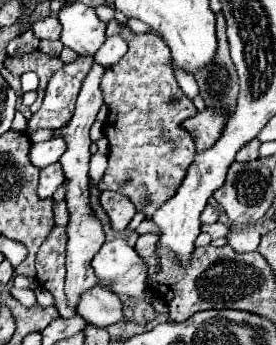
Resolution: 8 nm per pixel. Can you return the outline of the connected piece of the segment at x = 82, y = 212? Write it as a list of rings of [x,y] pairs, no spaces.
[[[92,64],[92,70],[88,72],[82,90],[78,94],[78,102],[76,102],[76,110],[72,120],[62,128],[62,136],[66,140],[66,152],[60,156],[60,164],[64,170],[64,178],[66,178],[66,204],[68,204],[68,214],[70,214],[70,222],[66,228],[66,296],[68,296],[68,304],[76,308],[78,298],[82,292],[86,292],[88,288],[96,286],[99,280],[90,266],[92,258],[96,256],[96,252],[100,250],[100,246],[104,244],[104,232],[102,232],[102,224],[100,220],[92,214],[90,208],[90,188],[88,188],[88,162],[90,162],[90,128],[96,120],[96,114],[100,110],[100,106],[104,104],[102,100],[102,90],[100,90],[100,78],[104,74],[104,68],[98,64]]]

